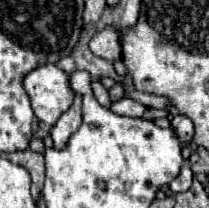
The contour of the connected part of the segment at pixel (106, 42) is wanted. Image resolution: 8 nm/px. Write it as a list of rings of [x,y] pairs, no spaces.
[[[106,27],[96,33],[90,41],[90,51],[102,59],[118,61],[120,59],[120,33],[114,27]]]

